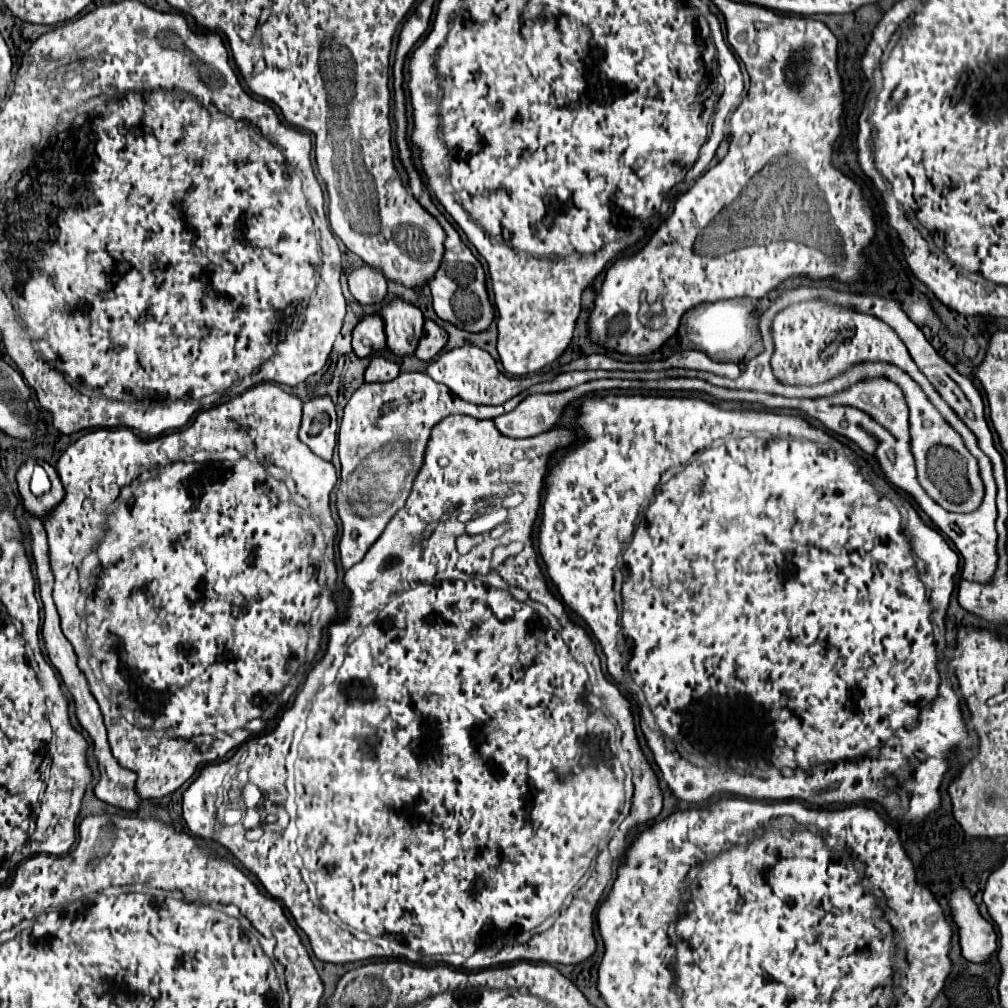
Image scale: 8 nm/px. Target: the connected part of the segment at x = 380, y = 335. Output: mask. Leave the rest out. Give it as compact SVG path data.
M368 315L356 325L352 347L358 357L372 357L386 349L386 333L380 315Z

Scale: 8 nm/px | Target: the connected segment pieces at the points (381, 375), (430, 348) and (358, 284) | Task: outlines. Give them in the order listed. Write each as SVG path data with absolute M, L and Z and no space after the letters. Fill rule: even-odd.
M372 357L370 365L366 369L366 381L368 383L386 383L396 379L400 373L398 365L394 361L388 361L384 357Z
M426 321L424 335L416 349L416 357L426 363L434 361L438 357L438 353L446 347L446 343L448 343L448 333L442 327L438 327L434 321Z
M368 265L352 269L350 275L348 275L348 285L350 285L350 293L362 305L382 303L384 297L386 297L386 291L388 291L386 279Z

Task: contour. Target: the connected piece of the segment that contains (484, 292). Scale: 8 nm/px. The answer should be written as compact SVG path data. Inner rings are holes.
M428 191L428 201L424 201L426 209L440 221L440 225L444 227L448 239L446 239L446 253L444 253L444 263L440 267L440 271L436 271L436 277L432 279L430 291L432 291L432 307L436 311L436 315L452 325L456 325L458 329L470 331L470 333L482 333L490 327L492 319L494 319L494 309L488 297L488 289L486 289L486 275L484 269L480 265L480 261L474 257L474 253L462 243L458 231L448 223L448 219L436 209L436 205L430 199L430 191Z

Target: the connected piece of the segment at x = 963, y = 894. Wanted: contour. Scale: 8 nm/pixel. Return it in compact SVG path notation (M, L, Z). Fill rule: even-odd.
M964 887L952 891L950 905L954 923L958 925L960 931L960 945L964 959L980 965L988 963L990 955L996 951L994 927L986 919L982 919L976 903L972 901L970 893Z

